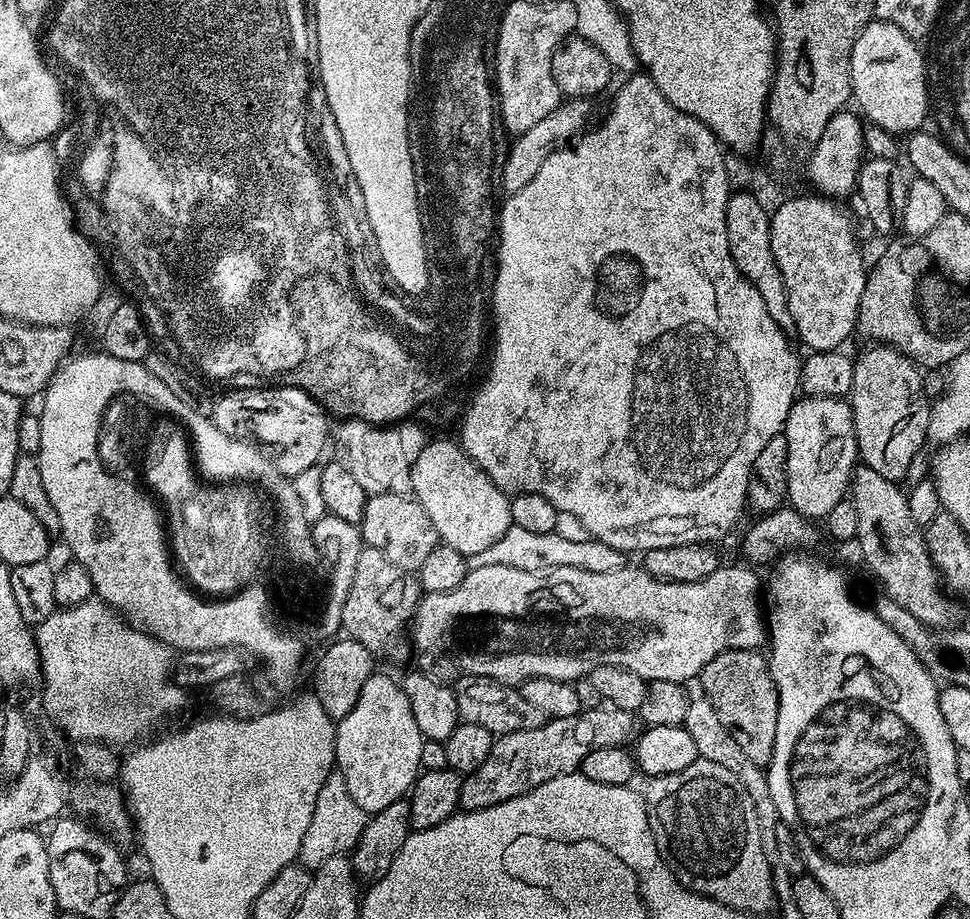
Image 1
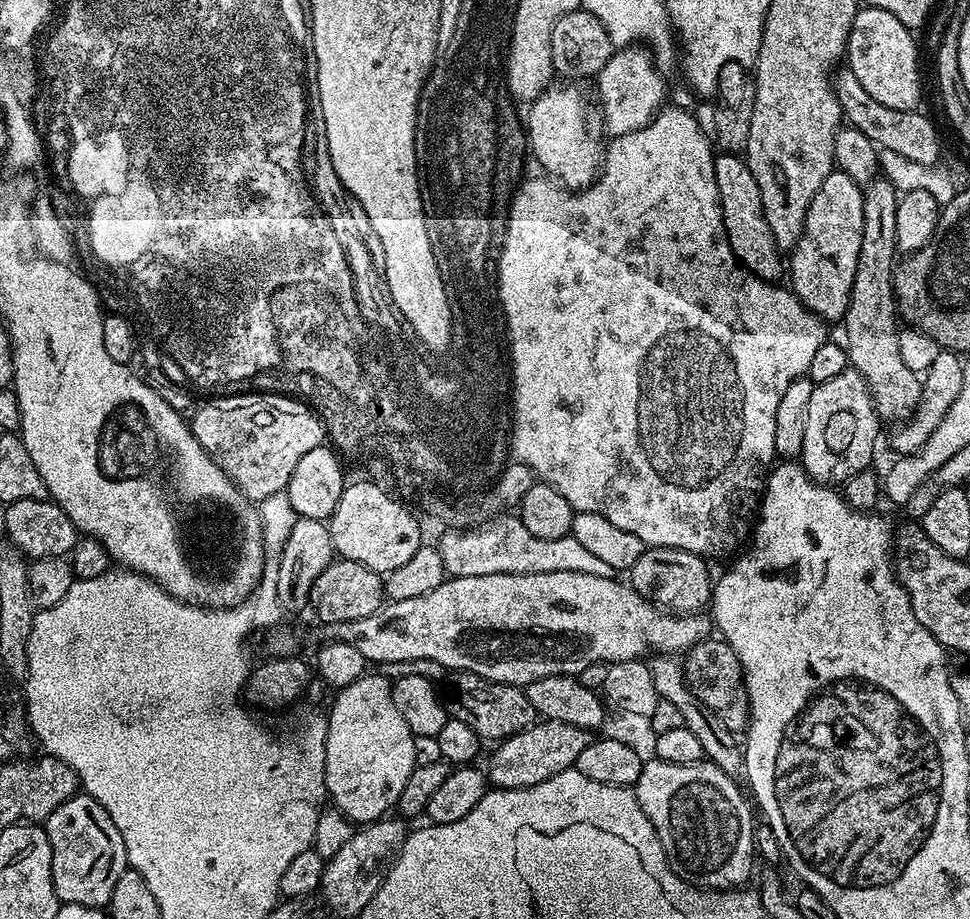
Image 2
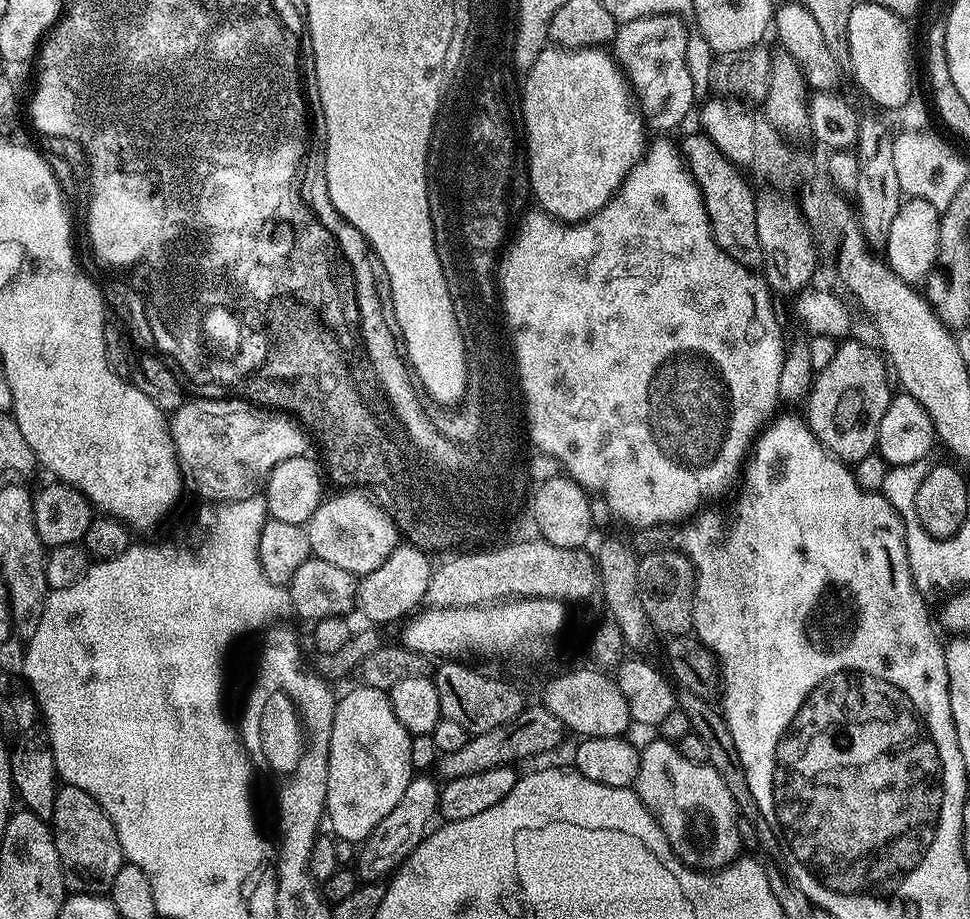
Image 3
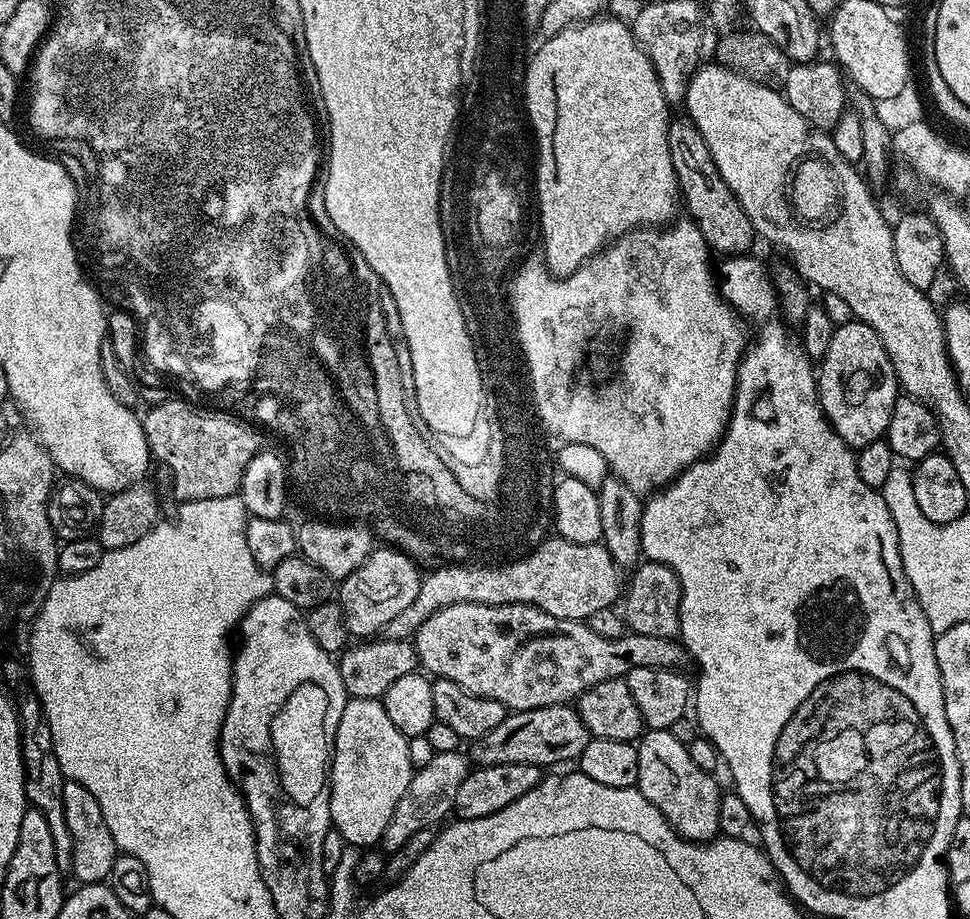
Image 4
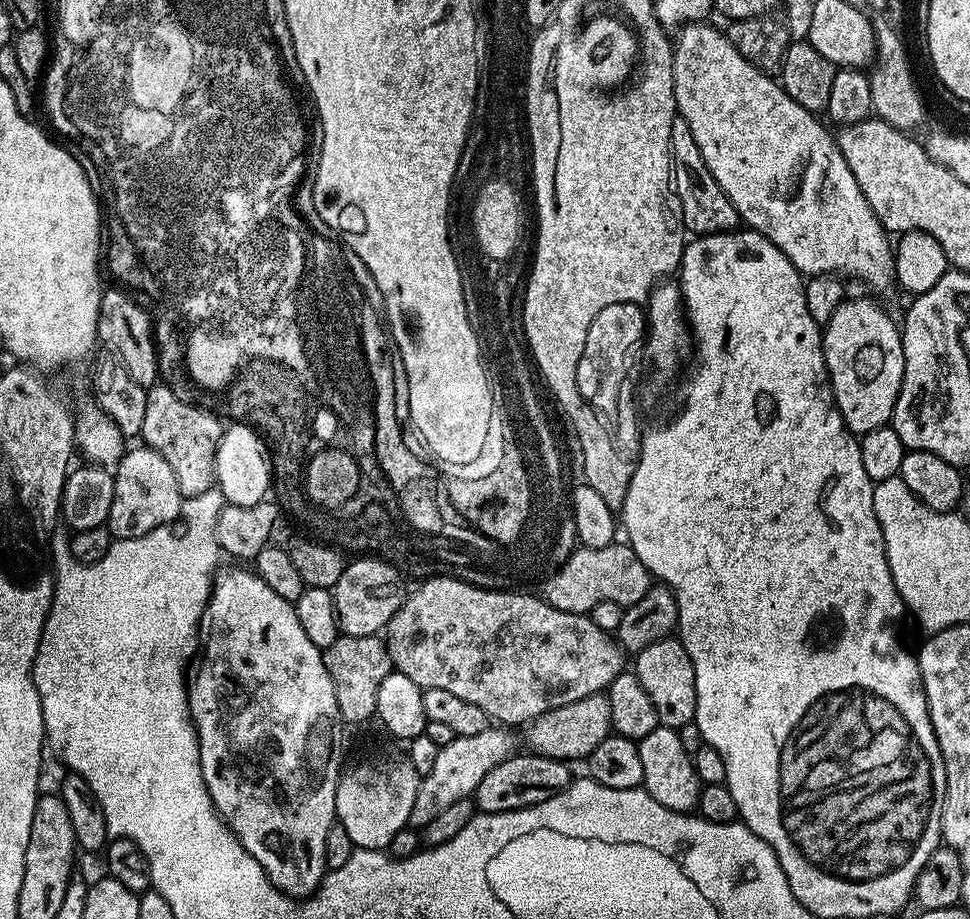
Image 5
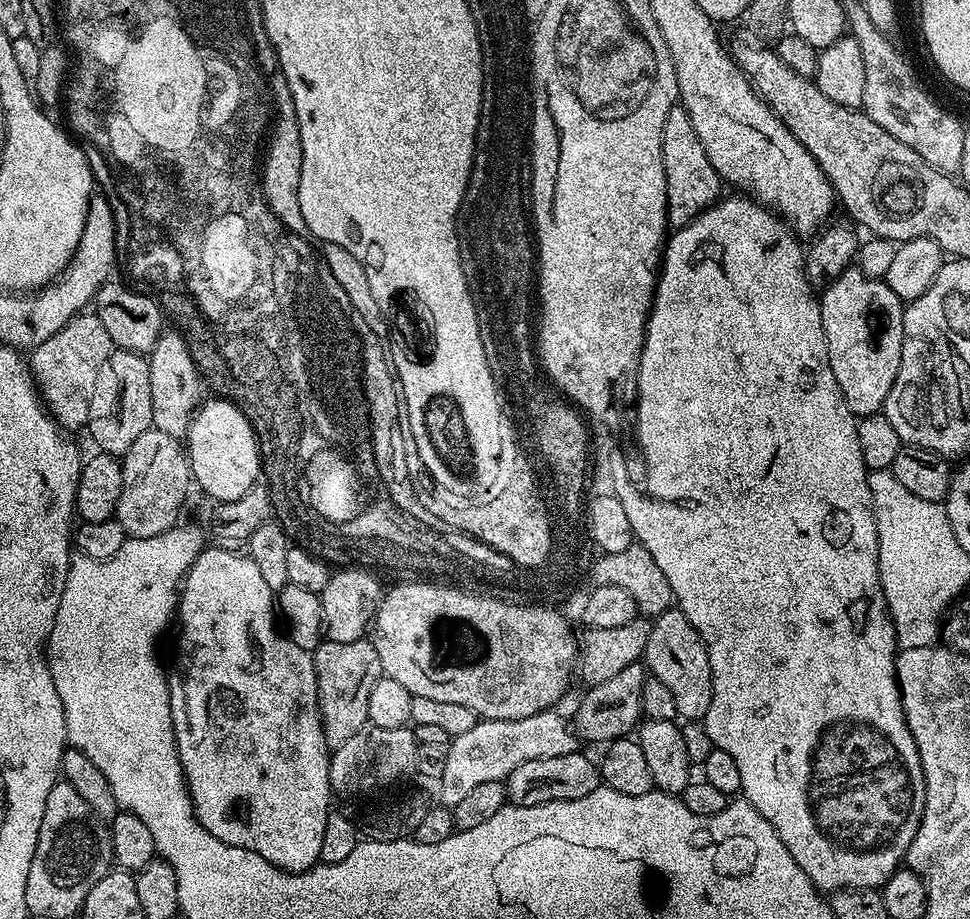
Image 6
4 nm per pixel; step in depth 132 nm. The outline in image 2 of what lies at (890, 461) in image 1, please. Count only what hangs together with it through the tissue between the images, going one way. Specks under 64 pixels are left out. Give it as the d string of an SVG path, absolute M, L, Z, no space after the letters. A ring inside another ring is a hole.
M877 178L872 181L863 189L864 205L862 206L862 246L860 247L860 253L858 254L858 270L854 274L854 286L852 287L852 293L850 294L850 302L848 303L848 309L844 312L844 318L842 321L842 327L844 327L844 337L842 337L842 343L845 348L848 349L848 363L855 372L862 374L862 378L868 383L868 389L870 390L870 398L874 402L874 410L881 421L888 422L888 420L896 420L895 422L903 422L912 415L912 411L918 406L918 398L920 397L920 385L922 383L921 377L916 376L916 372L910 365L904 361L904 352L900 349L900 332L896 329L898 325L898 313L896 311L896 295L892 289L892 273L896 271L896 265L898 263L898 249L896 247L896 239L898 238L898 193L896 187L893 186L888 180L883 178Z

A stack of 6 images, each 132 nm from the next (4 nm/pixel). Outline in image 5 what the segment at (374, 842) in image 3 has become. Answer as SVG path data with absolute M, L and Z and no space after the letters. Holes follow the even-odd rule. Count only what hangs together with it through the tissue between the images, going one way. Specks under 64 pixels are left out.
M489 726L482 730L482 734L457 736L449 744L440 745L438 758L434 758L434 770L422 777L418 786L418 798L414 798L414 810L410 810L409 825L423 830L441 810L446 810L446 806L469 799L475 793L478 782L482 782L494 766L513 755L512 736L508 732L511 731L504 726Z

